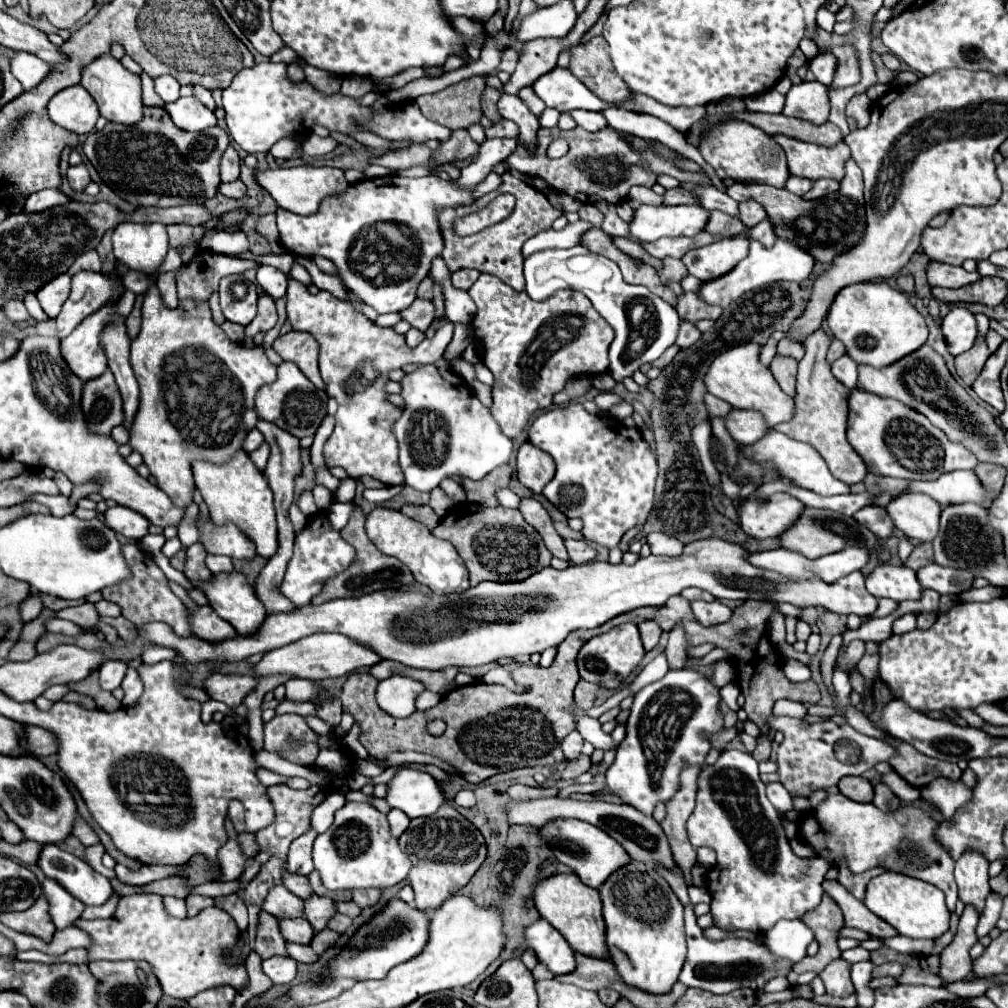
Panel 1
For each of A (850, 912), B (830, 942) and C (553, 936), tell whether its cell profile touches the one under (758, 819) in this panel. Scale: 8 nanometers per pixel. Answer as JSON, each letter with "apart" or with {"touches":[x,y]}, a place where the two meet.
{"A":{"touches":[821,886]},"B":{"touches":[813,908]},"C":"apart"}

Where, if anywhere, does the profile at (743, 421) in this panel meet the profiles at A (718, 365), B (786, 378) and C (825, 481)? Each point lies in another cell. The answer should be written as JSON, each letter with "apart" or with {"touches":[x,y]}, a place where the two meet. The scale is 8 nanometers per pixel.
{"A":{"touches":[755,410]},"B":"apart","C":{"touches":[758,439]}}

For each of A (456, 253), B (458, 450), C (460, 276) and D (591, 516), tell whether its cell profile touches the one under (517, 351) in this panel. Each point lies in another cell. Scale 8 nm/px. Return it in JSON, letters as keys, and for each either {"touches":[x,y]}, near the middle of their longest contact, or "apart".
{"A":{"touches":[502,281]},"B":{"touches":[499,426]},"C":{"touches":[473,282]},"D":{"touches":[536,414]}}

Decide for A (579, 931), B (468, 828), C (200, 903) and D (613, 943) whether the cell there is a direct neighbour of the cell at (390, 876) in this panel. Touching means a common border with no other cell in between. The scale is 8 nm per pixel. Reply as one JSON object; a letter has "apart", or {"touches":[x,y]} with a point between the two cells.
{"A":"apart","B":{"touches":[405,854]},"C":"apart","D":"apart"}

